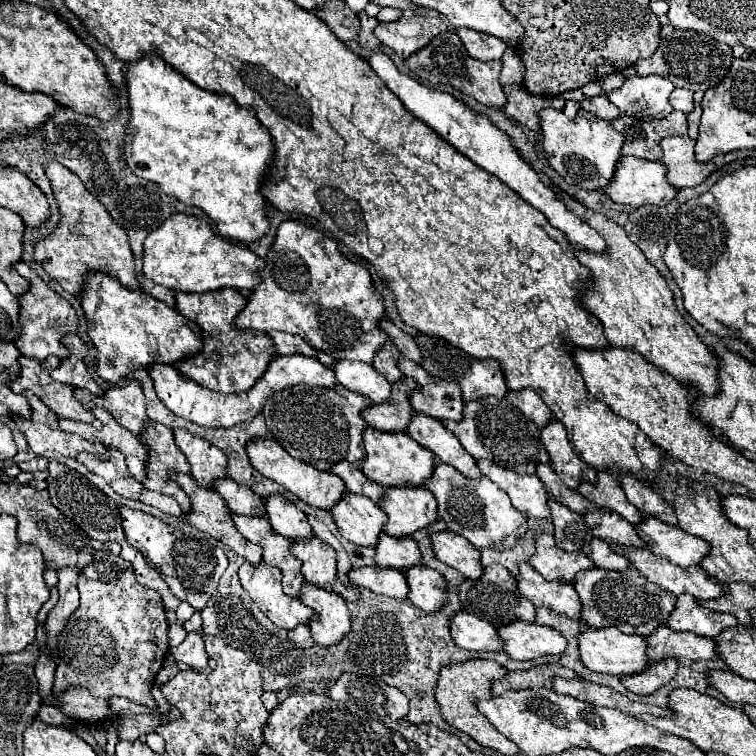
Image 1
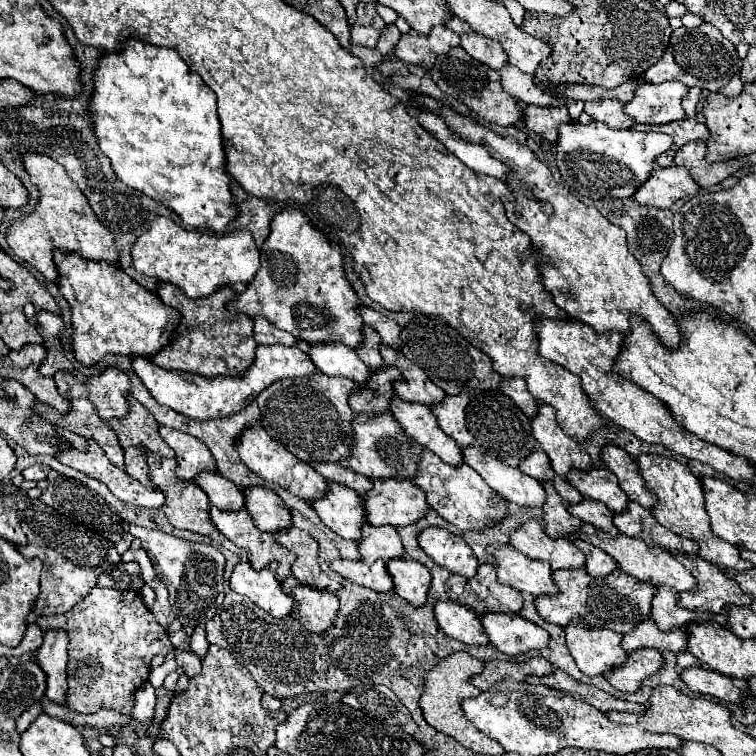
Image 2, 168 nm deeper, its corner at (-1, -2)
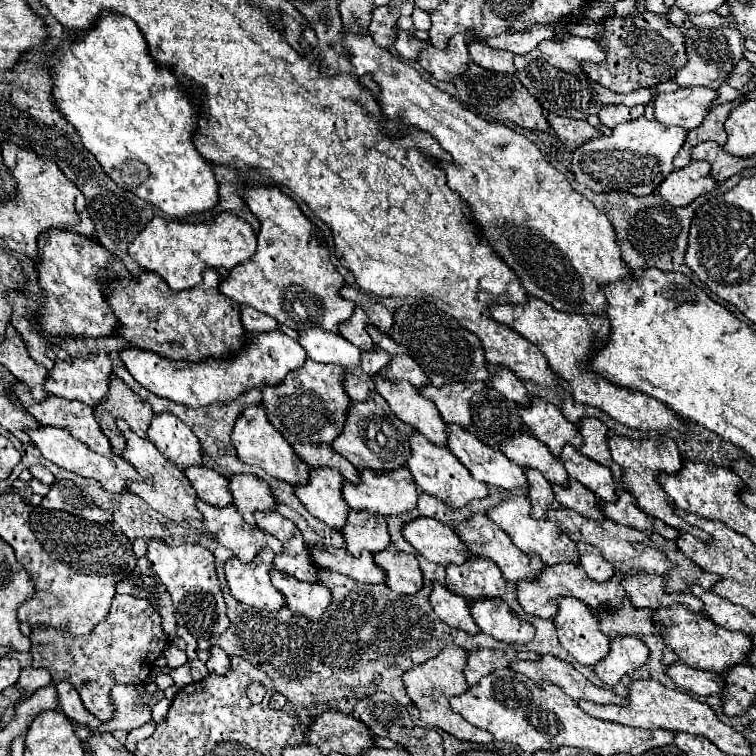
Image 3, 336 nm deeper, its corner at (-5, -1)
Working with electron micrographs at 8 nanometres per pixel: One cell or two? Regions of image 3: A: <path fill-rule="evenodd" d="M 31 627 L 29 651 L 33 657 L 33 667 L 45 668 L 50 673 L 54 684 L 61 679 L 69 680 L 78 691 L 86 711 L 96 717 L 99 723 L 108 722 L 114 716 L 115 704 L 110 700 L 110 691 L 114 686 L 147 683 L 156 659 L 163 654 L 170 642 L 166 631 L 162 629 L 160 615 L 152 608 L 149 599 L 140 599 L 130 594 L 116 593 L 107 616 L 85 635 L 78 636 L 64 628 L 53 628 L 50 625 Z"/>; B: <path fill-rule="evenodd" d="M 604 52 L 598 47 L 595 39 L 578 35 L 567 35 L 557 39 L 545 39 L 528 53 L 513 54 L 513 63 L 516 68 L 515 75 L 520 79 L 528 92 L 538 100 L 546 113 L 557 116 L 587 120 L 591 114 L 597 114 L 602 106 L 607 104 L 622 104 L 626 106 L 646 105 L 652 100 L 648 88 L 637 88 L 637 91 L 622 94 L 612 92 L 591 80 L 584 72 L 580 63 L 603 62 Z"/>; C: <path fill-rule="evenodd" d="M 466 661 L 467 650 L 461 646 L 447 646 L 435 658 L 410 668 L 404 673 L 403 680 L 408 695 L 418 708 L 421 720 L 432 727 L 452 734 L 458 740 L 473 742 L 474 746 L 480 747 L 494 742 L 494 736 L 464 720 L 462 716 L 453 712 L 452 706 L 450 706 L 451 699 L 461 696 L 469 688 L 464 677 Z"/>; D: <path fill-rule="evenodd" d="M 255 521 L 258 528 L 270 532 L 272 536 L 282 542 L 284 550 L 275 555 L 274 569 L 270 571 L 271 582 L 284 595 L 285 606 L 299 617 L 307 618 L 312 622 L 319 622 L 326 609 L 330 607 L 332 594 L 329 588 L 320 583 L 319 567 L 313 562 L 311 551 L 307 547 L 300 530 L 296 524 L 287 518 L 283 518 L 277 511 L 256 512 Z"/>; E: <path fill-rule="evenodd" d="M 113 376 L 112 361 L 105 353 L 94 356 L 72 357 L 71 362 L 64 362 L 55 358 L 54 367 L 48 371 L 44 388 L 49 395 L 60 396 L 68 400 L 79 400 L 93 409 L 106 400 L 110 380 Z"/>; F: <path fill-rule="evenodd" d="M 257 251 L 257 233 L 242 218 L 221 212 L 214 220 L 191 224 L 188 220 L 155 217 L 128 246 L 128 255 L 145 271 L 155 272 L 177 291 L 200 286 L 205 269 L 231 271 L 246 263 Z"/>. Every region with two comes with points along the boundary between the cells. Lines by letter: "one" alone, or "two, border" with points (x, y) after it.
A: one
B: one
C: one
D: two, border (274, 569), (293, 575), (302, 581), (319, 583)
E: one
F: one

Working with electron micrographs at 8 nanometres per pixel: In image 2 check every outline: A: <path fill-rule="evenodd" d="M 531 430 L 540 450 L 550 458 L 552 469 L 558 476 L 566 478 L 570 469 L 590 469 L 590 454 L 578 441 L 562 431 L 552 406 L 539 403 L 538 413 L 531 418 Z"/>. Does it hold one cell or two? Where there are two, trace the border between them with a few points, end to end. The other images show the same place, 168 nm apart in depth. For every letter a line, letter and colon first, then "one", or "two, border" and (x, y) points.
A: one

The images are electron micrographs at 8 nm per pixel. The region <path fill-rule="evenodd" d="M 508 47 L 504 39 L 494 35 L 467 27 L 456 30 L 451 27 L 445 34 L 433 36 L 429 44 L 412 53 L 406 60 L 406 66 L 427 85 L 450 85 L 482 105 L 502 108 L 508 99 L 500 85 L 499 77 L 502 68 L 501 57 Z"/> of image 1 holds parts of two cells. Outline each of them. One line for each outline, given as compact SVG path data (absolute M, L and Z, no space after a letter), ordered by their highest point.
M452 27L445 34L433 36L429 44L408 57L406 64L427 85L450 85L478 103L492 108L502 108L507 104L508 99L499 81L501 60L483 62L469 57L461 38Z
M460 27L456 29L456 32L461 38L469 57L476 59L476 61L501 60L509 47L504 39L499 39L482 31Z

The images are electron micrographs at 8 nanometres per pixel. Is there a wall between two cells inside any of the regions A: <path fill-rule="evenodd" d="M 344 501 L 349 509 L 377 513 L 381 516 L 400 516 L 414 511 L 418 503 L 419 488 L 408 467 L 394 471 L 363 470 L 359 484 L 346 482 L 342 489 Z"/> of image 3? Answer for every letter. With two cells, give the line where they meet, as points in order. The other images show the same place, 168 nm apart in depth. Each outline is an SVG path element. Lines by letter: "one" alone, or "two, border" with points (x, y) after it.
A: one

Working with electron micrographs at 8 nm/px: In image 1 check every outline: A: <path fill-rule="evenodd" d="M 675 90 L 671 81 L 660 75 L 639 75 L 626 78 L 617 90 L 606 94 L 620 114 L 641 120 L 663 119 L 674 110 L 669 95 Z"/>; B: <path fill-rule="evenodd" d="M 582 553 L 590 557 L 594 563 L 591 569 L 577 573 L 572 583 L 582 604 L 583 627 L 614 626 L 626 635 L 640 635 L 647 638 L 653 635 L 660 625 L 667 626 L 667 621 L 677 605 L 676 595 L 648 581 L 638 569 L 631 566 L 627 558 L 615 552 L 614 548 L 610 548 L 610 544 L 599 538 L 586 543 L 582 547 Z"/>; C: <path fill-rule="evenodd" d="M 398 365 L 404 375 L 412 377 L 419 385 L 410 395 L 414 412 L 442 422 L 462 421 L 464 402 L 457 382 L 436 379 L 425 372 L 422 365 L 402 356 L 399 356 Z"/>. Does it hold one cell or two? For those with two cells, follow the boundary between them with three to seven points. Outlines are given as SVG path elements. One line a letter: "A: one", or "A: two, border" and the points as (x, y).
A: one
B: two, border (594, 566), (612, 570), (622, 570), (630, 566)
C: one

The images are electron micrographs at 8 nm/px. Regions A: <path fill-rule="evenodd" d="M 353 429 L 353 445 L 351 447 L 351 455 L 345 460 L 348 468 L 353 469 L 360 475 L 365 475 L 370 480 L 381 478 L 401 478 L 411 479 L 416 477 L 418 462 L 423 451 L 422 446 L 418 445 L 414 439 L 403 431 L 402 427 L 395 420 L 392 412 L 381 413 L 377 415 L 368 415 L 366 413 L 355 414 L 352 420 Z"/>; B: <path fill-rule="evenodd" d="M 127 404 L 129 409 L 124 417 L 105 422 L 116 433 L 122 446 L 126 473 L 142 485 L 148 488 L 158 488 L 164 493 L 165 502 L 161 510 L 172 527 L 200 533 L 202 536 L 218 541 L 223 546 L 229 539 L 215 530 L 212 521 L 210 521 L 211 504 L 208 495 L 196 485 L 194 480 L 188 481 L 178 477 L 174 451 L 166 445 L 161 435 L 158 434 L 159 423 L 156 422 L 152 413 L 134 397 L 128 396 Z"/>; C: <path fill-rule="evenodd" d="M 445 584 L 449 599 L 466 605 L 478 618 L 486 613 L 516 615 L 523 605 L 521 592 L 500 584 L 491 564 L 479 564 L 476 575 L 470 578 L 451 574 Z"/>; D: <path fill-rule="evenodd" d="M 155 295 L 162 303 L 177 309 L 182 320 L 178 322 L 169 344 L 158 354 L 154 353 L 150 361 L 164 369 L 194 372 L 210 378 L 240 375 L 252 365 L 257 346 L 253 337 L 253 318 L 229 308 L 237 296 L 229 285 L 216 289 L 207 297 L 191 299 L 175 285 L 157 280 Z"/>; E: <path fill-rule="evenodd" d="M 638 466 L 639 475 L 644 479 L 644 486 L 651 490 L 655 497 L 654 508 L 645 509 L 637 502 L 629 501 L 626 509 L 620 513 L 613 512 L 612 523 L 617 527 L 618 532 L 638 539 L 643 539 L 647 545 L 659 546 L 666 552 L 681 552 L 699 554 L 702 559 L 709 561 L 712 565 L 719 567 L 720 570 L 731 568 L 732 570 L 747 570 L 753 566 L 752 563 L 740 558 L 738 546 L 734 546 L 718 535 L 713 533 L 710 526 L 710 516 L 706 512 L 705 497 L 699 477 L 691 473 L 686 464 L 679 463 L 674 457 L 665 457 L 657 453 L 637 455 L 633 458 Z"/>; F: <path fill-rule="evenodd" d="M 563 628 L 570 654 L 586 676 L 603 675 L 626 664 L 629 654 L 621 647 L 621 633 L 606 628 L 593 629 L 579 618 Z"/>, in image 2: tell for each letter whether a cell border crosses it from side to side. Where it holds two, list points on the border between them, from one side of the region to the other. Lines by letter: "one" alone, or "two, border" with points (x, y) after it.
A: one
B: two, border (174, 458), (163, 456), (148, 448), (142, 450), (148, 468), (147, 478), (155, 487)
C: one
D: one
E: two, border (649, 510), (660, 524), (693, 540), (697, 545), (698, 553)
F: one

